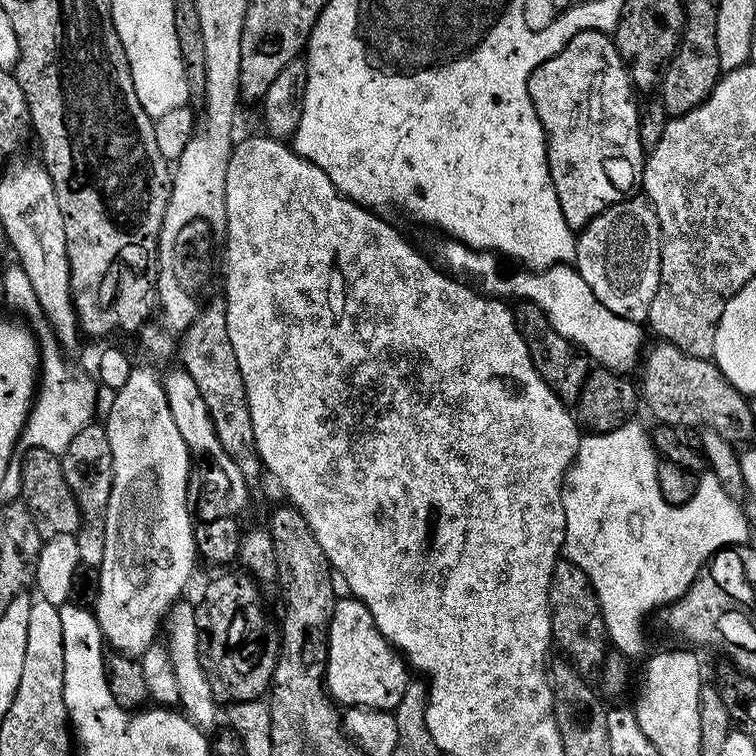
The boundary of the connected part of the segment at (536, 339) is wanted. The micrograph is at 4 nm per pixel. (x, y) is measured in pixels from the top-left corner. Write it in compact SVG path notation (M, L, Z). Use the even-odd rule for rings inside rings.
M519 301L515 305L514 315L516 317L516 329L522 334L532 364L546 382L546 386L550 386L550 390L560 400L576 402L580 398L580 392L583 390L590 373L589 357L577 348L571 340L562 338L562 334L558 334L558 330L554 330L554 326L549 322L548 315L534 302Z

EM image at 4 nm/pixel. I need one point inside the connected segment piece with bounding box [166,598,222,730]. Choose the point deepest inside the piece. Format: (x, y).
(184, 635)

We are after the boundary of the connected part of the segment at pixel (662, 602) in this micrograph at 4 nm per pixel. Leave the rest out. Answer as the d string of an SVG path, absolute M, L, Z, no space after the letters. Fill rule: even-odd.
M627 422L608 433L593 432L581 439L576 459L564 476L562 506L566 514L563 555L577 564L590 578L592 589L600 603L608 639L619 653L633 658L644 648L644 616L655 608L663 609L684 596L701 568L719 548L733 544L748 544L750 521L745 509L722 486L716 476L699 477L694 498L685 504L668 504L658 490L656 465L658 453L649 429Z

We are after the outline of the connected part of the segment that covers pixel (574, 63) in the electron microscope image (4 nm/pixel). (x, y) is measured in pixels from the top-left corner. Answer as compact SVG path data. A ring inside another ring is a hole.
M580 32L574 38L570 38L570 42L566 42L566 46L554 58L550 58L546 62L542 62L533 70L528 79L528 93L536 107L538 118L544 127L544 139L548 142L548 169L550 170L550 178L554 182L554 190L558 194L558 202L562 206L562 214L566 218L568 225L574 230L583 230L595 216L600 216L606 209L615 204L621 204L623 200L629 199L633 195L632 192L637 191L638 185L641 183L644 175L644 161L646 159L646 149L642 146L642 142L638 138L638 100L632 97L634 93L634 85L632 83L632 75L628 72L628 65L624 63L624 59L620 57L620 52L616 49L615 39L607 32Z

